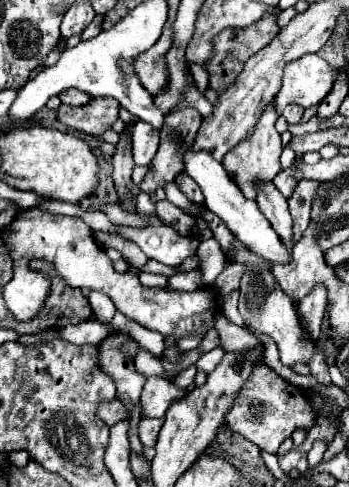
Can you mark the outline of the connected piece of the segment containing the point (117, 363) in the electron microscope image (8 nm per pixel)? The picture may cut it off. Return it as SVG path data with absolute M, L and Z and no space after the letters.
M122 331L116 337L104 339L100 349L100 367L108 377L112 377L118 389L118 399L130 409L132 403L140 403L140 393L146 379L136 371L134 363L126 359L124 353L120 351L122 343L128 339L130 335Z

